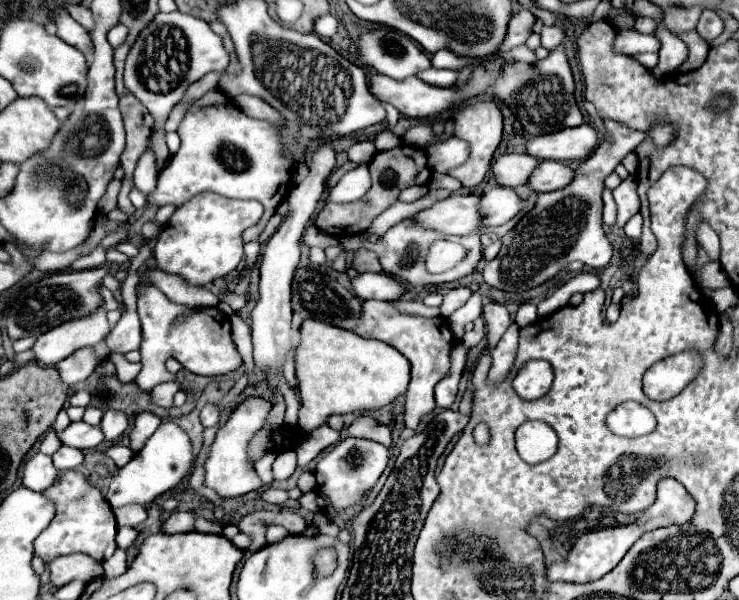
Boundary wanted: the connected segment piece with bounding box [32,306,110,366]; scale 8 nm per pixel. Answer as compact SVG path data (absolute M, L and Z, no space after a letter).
M102 306L86 318L70 320L42 334L32 350L36 360L40 360L46 366L54 366L60 360L74 354L76 350L98 344L102 338L106 338L108 330L110 326L106 320L106 308Z

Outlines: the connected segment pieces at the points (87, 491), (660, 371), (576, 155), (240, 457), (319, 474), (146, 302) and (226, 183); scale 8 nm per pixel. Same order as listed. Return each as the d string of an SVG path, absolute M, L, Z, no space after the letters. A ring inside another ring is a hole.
M68 470L64 476L44 492L48 498L56 502L56 516L50 526L34 540L34 552L44 560L50 562L62 554L84 552L100 562L108 560L116 550L116 520L110 504L100 494L98 488L90 486L88 480L76 472Z
M695 351L668 356L644 374L644 392L652 400L670 400L698 376L700 368L702 358Z
M590 124L530 138L526 152L538 160L586 160L598 146L598 134Z
M250 396L244 402L240 402L232 410L228 422L222 428L218 428L216 438L208 450L208 458L204 462L204 486L212 488L220 498L242 496L262 486L262 482L258 480L258 474L254 472L254 466L250 464L248 444L254 438L254 434L266 426L266 416L270 414L270 408L272 408L270 400Z
M346 438L340 440L328 454L324 454L316 464L316 480L320 494L326 496L332 510L342 512L350 506L354 506L358 500L364 498L364 494L378 482L380 474L384 472L388 464L388 448L362 438Z
M148 286L148 288L140 288L138 292L138 316L142 322L142 346L140 346L140 354L142 354L142 370L136 378L138 386L142 390L152 390L156 384L162 384L166 380L176 380L182 384L182 380L176 374L170 374L164 366L164 362L168 358L176 358L186 370L200 374L200 376L220 376L220 374L230 374L236 372L238 366L242 364L242 358L232 342L232 332L230 332L230 318L226 314L222 314L218 308L190 308L190 306L182 306L182 304L174 304L170 302L156 286ZM178 318L184 318L180 324L176 324Z
M212 90L188 110L178 134L182 146L160 172L158 184L148 196L148 202L156 206L182 206L192 196L206 190L226 198L258 200L264 204L264 216L256 226L244 232L246 242L258 240L270 216L286 198L286 184L290 190L290 166L282 156L278 130L274 130L266 120L246 116L242 110L232 106L228 96L220 90Z

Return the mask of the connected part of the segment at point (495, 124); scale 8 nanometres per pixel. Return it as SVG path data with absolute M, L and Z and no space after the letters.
M486 96L486 100L472 98L468 104L464 104L464 106L458 108L458 110L454 110L454 124L456 124L454 136L466 140L466 142L470 144L472 152L470 152L470 158L468 158L462 166L450 170L448 174L454 176L454 178L458 178L458 180L462 182L462 186L474 188L474 186L478 186L478 184L484 180L484 176L488 174L492 156L494 156L494 152L496 152L496 148L498 148L498 144L500 144L500 140L502 140L502 114L500 114L500 110L496 108L494 98L492 98L492 100L490 100L488 96Z

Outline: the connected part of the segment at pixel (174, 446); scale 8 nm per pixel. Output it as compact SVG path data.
M166 420L160 424L160 428L150 436L146 446L134 454L134 458L118 468L118 472L112 476L110 482L110 504L112 508L120 508L126 504L150 504L158 496L178 488L184 478L188 478L194 470L196 454L192 452L192 442L188 440L188 434L174 422Z

